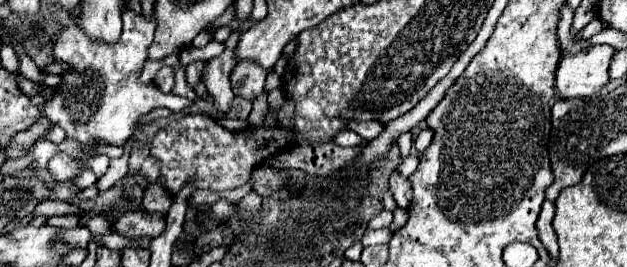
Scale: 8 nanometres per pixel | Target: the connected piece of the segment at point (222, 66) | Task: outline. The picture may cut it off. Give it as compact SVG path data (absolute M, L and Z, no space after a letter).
M233 31L229 39L225 41L225 51L219 57L213 57L205 63L203 69L203 83L207 91L213 95L213 103L219 111L227 111L233 101L233 91L229 83L229 73L237 65L237 43L239 43L239 31Z

